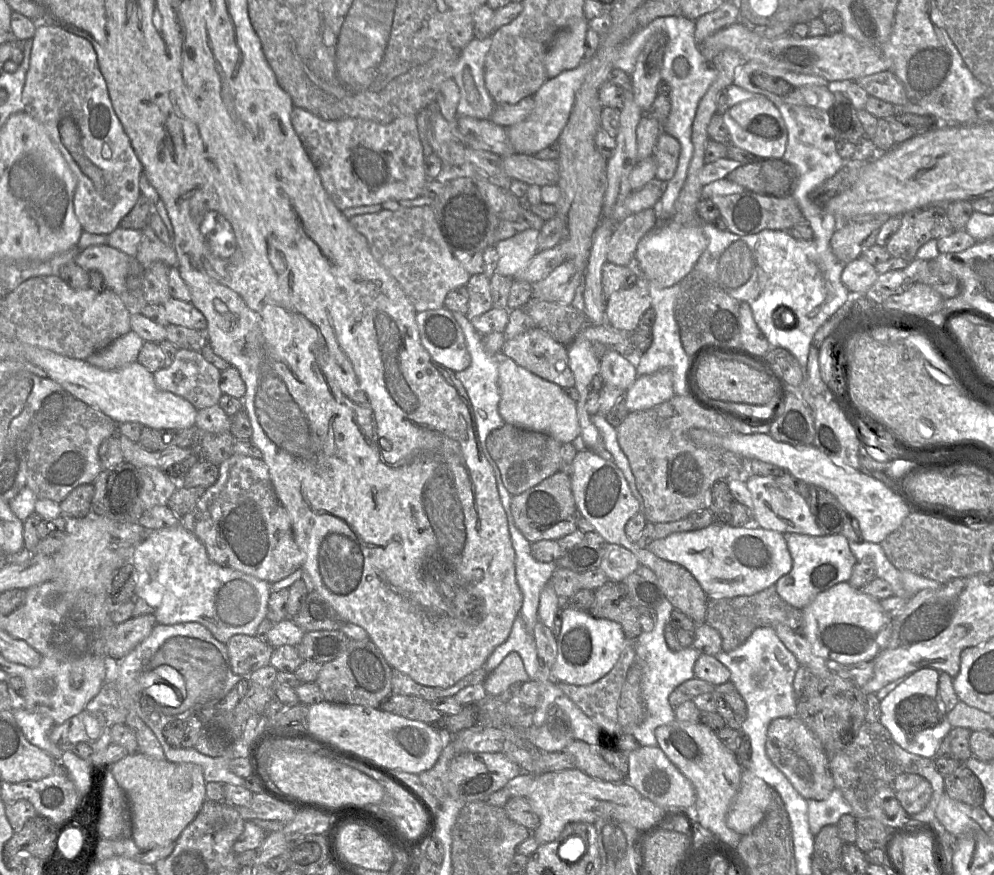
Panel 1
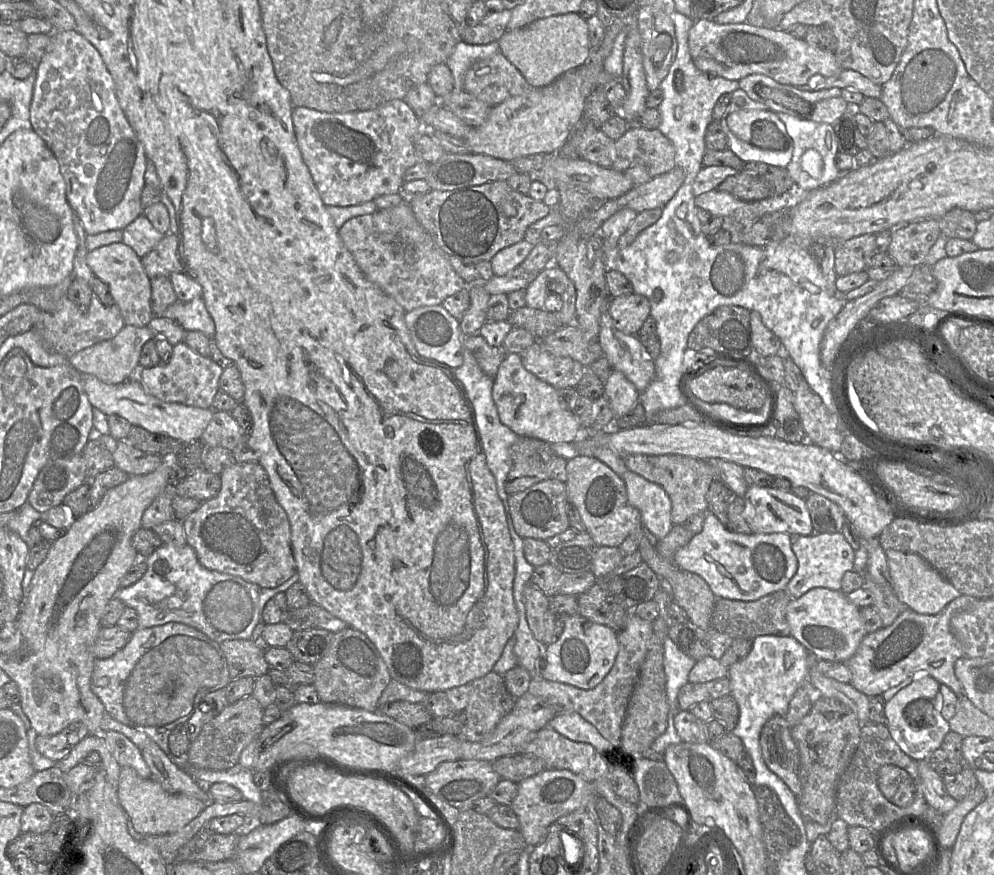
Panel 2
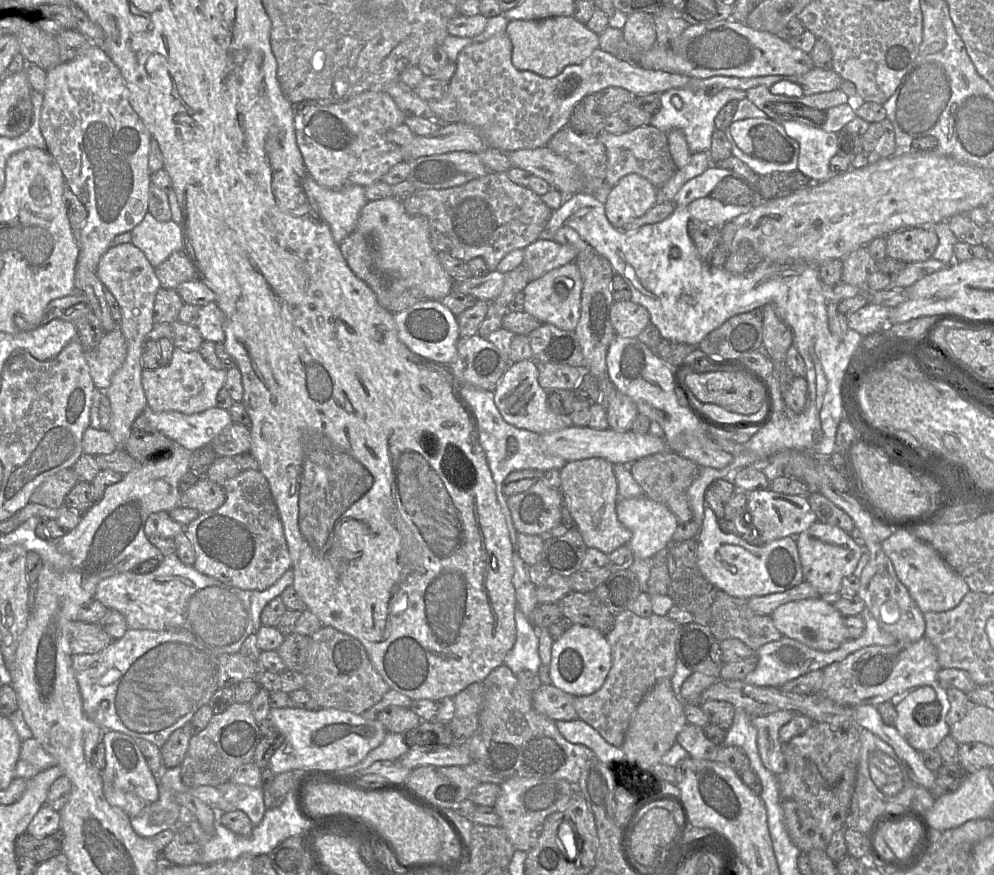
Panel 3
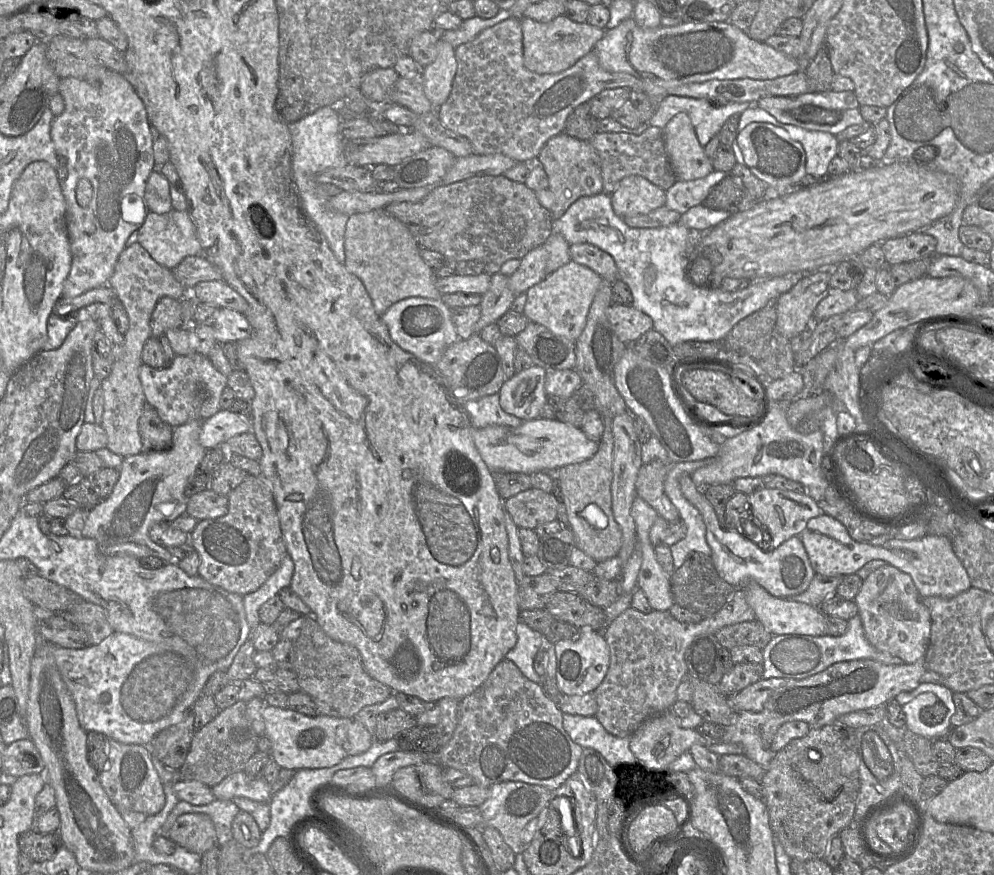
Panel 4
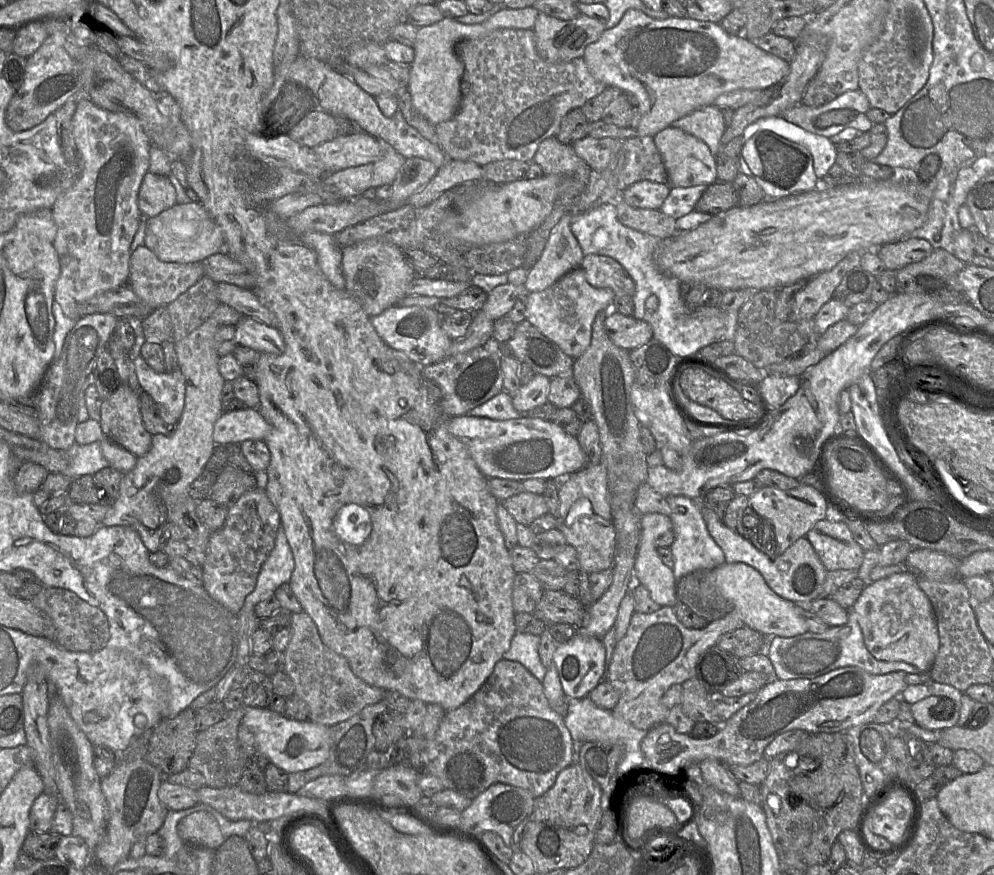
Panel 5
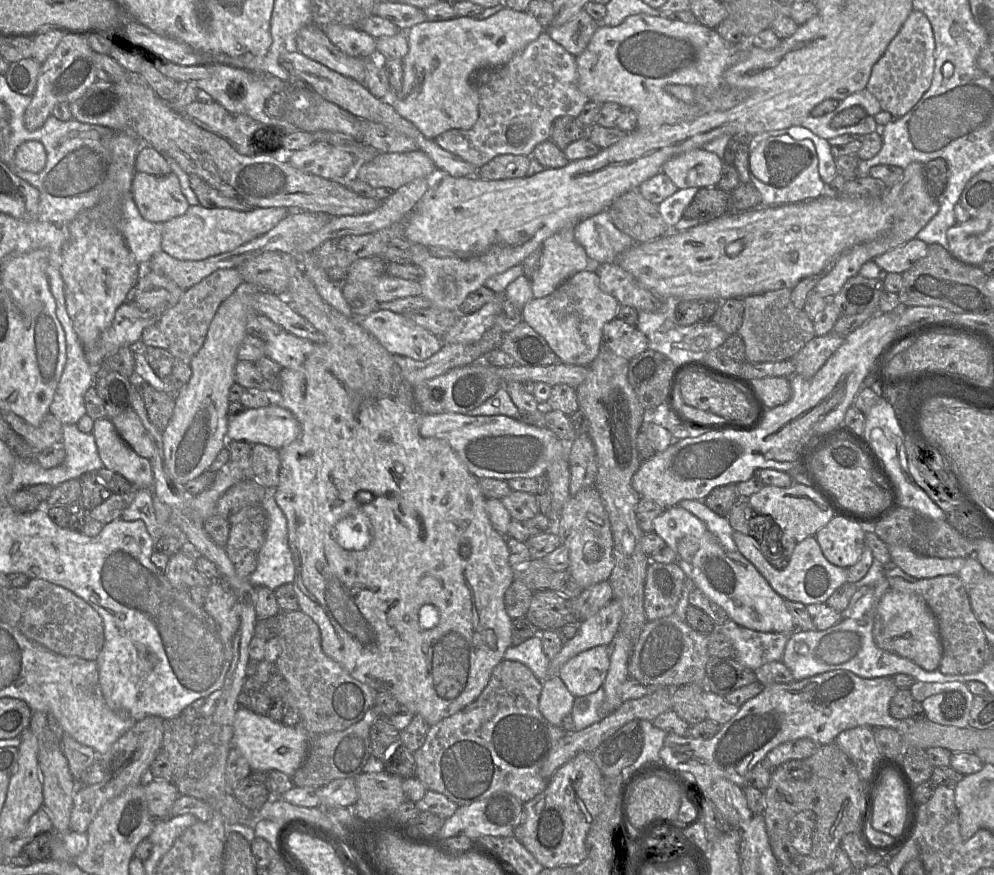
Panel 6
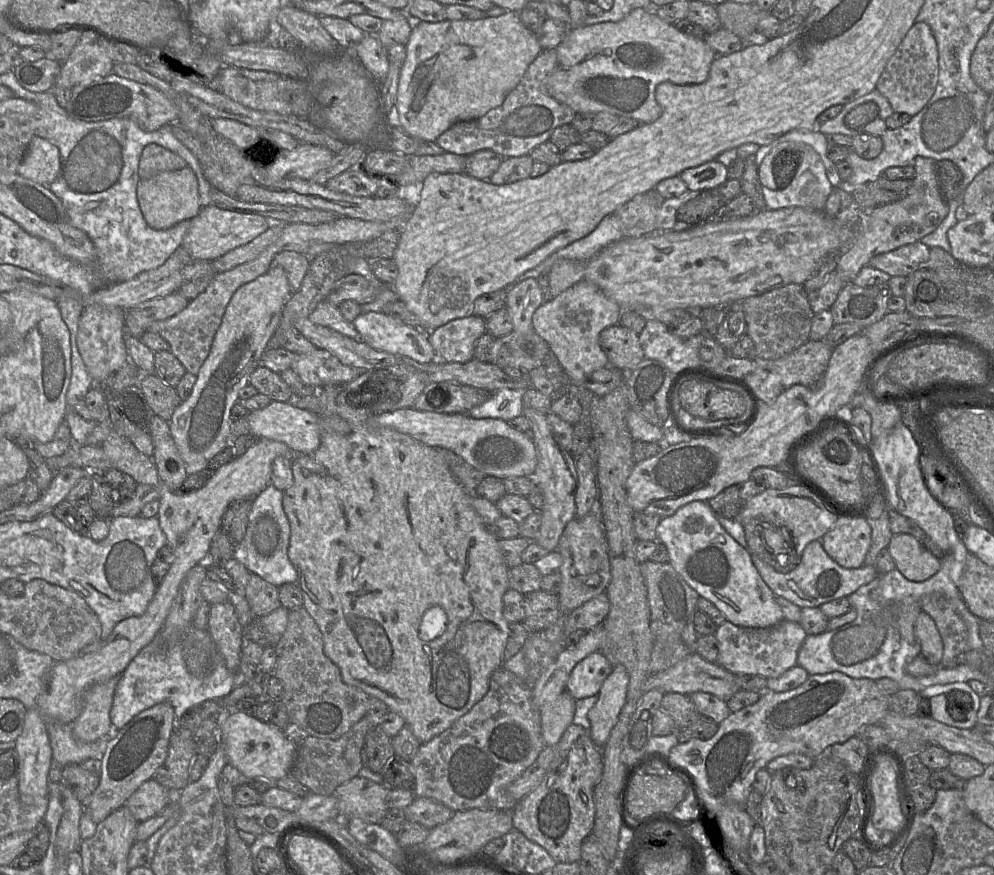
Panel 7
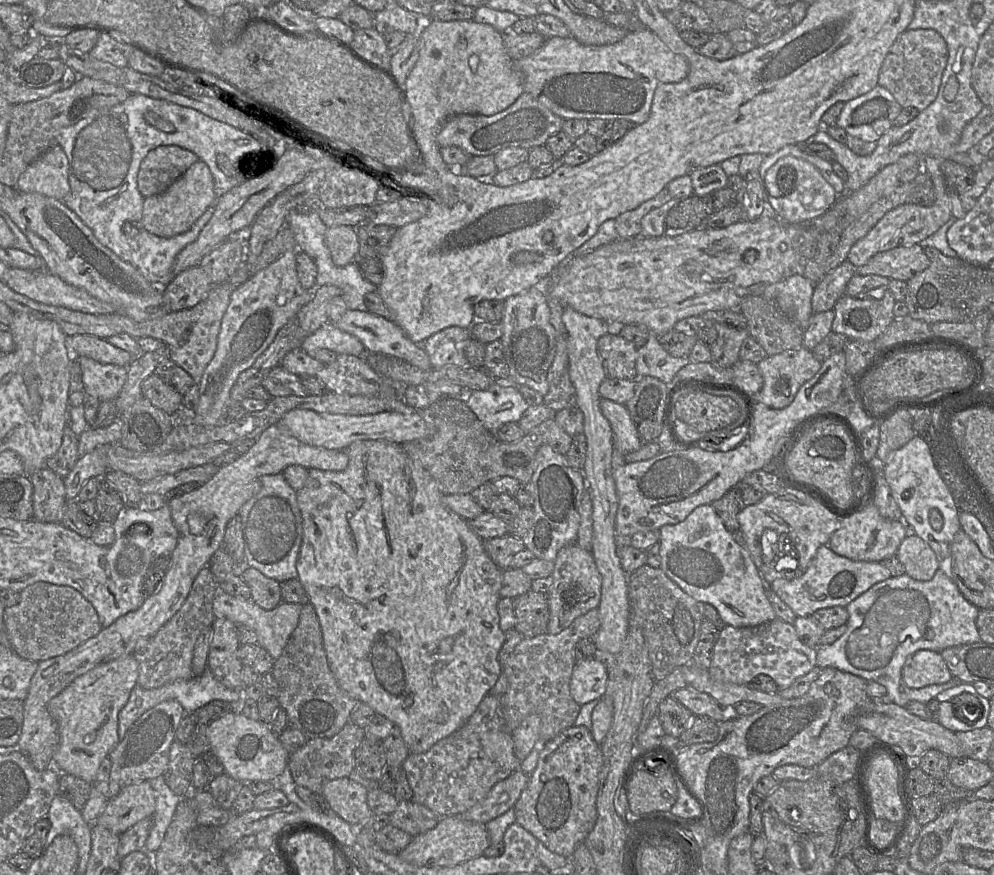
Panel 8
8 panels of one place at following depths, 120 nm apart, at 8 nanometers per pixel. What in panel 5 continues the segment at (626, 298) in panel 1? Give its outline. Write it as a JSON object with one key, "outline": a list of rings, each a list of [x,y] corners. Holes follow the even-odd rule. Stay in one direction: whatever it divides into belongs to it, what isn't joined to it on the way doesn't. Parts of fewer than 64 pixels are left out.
{"outline":[[[614,310],[608,312],[604,325],[610,340],[628,351],[644,345],[653,338],[653,330],[649,323]]]}

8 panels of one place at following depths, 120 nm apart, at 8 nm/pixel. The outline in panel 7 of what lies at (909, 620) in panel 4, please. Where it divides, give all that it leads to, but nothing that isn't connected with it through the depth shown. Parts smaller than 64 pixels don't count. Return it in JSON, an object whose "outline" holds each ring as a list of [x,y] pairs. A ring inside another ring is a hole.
{"outline":[[[921,611],[914,626],[915,636],[921,645],[921,655],[932,665],[941,666],[943,640],[935,621]]]}

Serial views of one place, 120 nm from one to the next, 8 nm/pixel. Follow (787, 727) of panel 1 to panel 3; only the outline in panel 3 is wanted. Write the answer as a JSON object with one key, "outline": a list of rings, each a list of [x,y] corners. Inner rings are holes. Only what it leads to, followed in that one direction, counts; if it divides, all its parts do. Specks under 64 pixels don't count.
{"outline":[[[779,710],[767,716],[752,717],[757,729],[757,746],[763,765],[775,775],[786,769],[783,754],[784,744],[779,738],[779,731],[797,713],[793,710]]]}

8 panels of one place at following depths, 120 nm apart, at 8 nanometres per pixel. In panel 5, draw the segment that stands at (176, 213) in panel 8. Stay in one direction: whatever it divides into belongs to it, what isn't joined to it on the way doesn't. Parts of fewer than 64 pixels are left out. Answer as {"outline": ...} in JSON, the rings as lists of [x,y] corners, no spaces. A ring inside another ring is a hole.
{"outline":[[[147,172],[138,192],[138,207],[143,217],[157,216],[176,204],[176,191],[169,177]]]}

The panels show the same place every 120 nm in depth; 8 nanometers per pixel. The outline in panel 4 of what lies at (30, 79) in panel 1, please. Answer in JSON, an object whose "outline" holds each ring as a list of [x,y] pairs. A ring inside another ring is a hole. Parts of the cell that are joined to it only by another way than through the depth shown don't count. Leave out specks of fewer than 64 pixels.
{"outline":[[[105,70],[98,81],[86,81],[75,77],[60,79],[58,93],[63,97],[64,111],[54,116],[51,138],[56,152],[66,162],[67,174],[62,181],[62,193],[66,204],[66,228],[72,262],[64,282],[62,297],[77,297],[91,289],[108,286],[121,252],[126,248],[129,236],[142,226],[149,212],[145,201],[145,187],[149,175],[155,171],[151,125],[146,108],[128,75]],[[80,179],[88,179],[92,186],[92,199],[88,206],[81,206],[76,197]]]}

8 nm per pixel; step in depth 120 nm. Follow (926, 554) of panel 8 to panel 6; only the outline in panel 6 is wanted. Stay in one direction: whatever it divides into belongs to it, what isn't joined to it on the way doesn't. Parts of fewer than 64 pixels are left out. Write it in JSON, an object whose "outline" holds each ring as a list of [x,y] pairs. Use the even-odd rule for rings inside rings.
{"outline":[[[907,545],[888,546],[892,562],[909,576],[919,580],[942,575],[958,575],[966,558],[924,556]]]}

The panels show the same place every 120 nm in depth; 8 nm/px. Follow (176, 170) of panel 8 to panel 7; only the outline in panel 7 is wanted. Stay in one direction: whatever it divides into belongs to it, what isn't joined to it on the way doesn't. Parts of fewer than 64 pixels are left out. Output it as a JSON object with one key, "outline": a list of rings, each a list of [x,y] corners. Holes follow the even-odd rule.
{"outline":[[[148,144],[141,152],[138,176],[139,179],[147,179],[156,173],[174,171],[185,166],[185,160],[174,152],[157,144]]]}

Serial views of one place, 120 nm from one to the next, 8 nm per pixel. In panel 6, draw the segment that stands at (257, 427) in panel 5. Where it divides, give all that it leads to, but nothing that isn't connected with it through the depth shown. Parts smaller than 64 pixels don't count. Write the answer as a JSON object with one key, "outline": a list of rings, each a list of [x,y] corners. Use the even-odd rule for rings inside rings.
{"outline":[[[278,402],[245,409],[228,420],[227,441],[264,444],[280,450],[299,438],[301,427],[293,413]]]}

